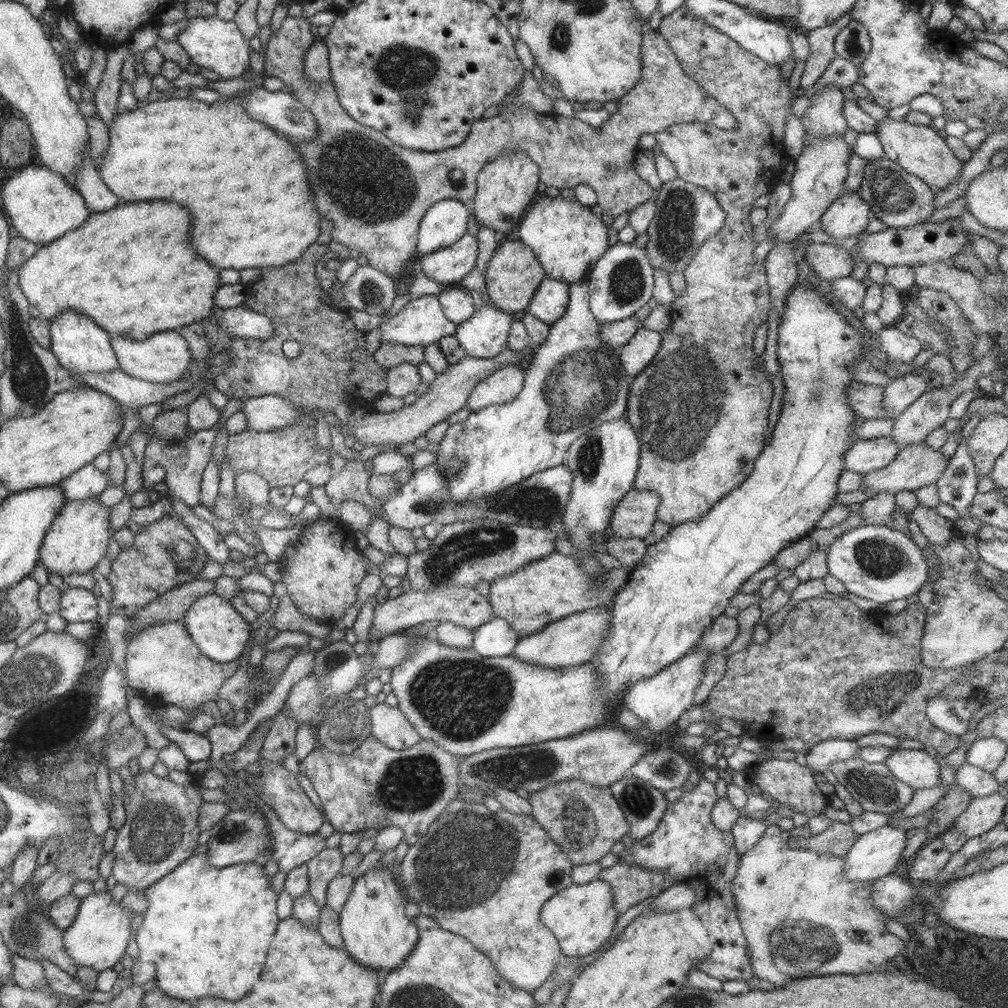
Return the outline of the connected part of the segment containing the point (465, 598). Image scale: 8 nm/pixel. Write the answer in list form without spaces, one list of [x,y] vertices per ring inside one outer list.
[[[466,585],[444,586],[443,589],[425,591],[411,589],[396,598],[389,598],[384,604],[379,604],[374,614],[369,640],[400,633],[411,626],[418,626],[430,620],[437,620],[440,623],[453,622],[458,626],[474,630],[495,616],[489,598]]]

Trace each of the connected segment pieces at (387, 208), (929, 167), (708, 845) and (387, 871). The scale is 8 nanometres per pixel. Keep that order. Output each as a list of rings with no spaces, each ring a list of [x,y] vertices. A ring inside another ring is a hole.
[[[287,16],[278,31],[271,36],[266,49],[261,51],[265,55],[265,74],[280,78],[286,84],[285,90],[290,86],[293,95],[315,116],[317,134],[310,142],[301,140],[296,146],[308,166],[310,182],[316,194],[316,208],[324,214],[323,218],[334,221],[334,230],[331,232],[334,241],[345,244],[349,249],[359,249],[369,260],[370,266],[385,272],[396,283],[411,273],[412,264],[419,258],[419,226],[425,212],[435,202],[444,199],[456,199],[471,205],[477,193],[478,173],[503,154],[525,152],[539,166],[540,182],[546,186],[554,186],[559,190],[573,189],[577,184],[591,186],[597,192],[597,204],[604,212],[617,217],[634,210],[656,191],[635,173],[631,163],[640,150],[640,138],[644,134],[656,134],[664,129],[689,124],[712,125],[722,130],[730,130],[737,125],[734,114],[685,73],[662,33],[646,29],[641,48],[643,67],[640,80],[628,94],[617,100],[618,111],[611,114],[601,127],[594,128],[574,117],[537,113],[524,105],[512,105],[492,118],[474,121],[469,136],[458,146],[436,152],[412,150],[394,144],[382,132],[356,122],[342,108],[331,80],[310,85],[303,77],[303,58],[314,43],[315,32],[308,19]]]
[[[884,118],[878,122],[877,135],[885,150],[885,156],[897,162],[908,174],[917,176],[935,192],[948,188],[961,176],[965,163],[948,147],[946,139],[930,126],[914,125],[904,120]]]
[[[701,777],[690,792],[684,792],[678,802],[669,804],[656,831],[637,841],[633,847],[621,846],[616,852],[618,860],[647,869],[660,869],[676,883],[686,883],[697,893],[692,910],[706,927],[712,944],[708,956],[697,962],[694,969],[725,980],[745,980],[754,977],[751,959],[746,955],[748,941],[737,917],[732,879],[740,864],[741,855],[736,852],[731,831],[722,831],[712,824],[711,813],[718,801],[715,784]]]
[[[377,865],[362,873],[355,878],[352,892],[347,896],[339,914],[345,949],[359,963],[378,970],[401,967],[419,935],[418,927],[404,911],[408,900],[396,879],[391,866],[380,868]]]

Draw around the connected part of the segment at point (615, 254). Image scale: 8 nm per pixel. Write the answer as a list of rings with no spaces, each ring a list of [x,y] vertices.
[[[622,243],[609,245],[603,257],[597,260],[590,271],[587,283],[589,286],[589,307],[592,314],[601,324],[626,320],[637,310],[647,304],[653,297],[654,268],[646,254],[645,248],[636,243]]]

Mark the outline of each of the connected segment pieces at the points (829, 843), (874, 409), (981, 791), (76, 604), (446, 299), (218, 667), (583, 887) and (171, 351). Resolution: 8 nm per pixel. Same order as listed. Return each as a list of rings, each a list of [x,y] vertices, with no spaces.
[[[832,821],[831,824],[828,830],[810,838],[792,838],[789,840],[789,845],[794,848],[808,847],[819,853],[845,856],[854,846],[858,834],[850,823]]]
[[[853,380],[846,389],[846,400],[856,414],[864,418],[885,418],[882,401],[884,387],[866,385]]]
[[[967,762],[957,768],[955,778],[954,784],[962,785],[973,798],[988,796],[1000,788],[1000,783],[993,773]]]
[[[68,587],[61,596],[60,615],[69,623],[93,621],[98,623],[98,598],[90,590]]]
[[[448,284],[437,297],[446,318],[456,325],[469,320],[475,311],[472,295],[457,284]]]
[[[183,619],[148,626],[127,645],[127,682],[155,705],[172,704],[181,709],[197,708],[214,700],[226,680],[238,670],[239,661],[221,663],[204,656],[187,631]]]
[[[596,879],[588,884],[572,883],[544,904],[542,922],[554,933],[566,957],[599,954],[618,922],[619,912],[614,901],[613,888],[606,881]]]
[[[176,330],[156,332],[154,336],[150,336],[146,340],[130,340],[130,338],[124,338],[118,334],[109,334],[109,336],[110,345],[116,353],[120,369],[126,375],[150,383],[166,384],[180,380],[182,374],[186,374],[190,370],[190,364],[192,364],[192,355],[188,349],[190,345],[180,337]]]

